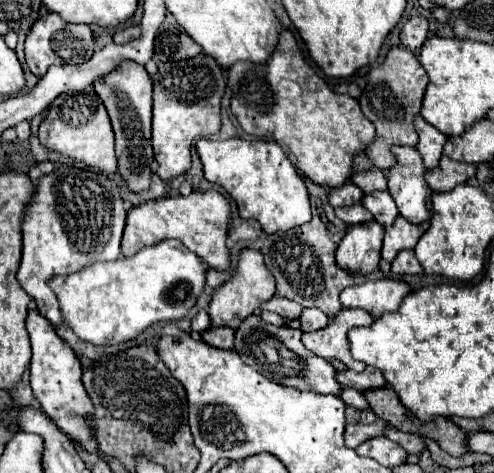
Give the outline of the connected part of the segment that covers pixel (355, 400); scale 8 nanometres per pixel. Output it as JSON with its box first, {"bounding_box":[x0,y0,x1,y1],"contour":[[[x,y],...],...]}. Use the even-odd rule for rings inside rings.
{"bounding_box":[340,386,368,410],"contour":[[[342,386],[342,394],[340,394],[340,398],[342,398],[348,406],[356,406],[358,410],[366,410],[366,408],[368,408],[368,402],[364,400],[362,392],[358,392],[356,388]]]}

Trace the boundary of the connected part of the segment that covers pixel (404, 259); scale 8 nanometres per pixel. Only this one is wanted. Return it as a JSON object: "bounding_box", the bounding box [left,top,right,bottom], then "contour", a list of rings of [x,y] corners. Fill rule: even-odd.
{"bounding_box":[392,250,422,274],"contour":[[[402,250],[400,256],[396,256],[392,262],[392,272],[394,274],[422,274],[422,266],[418,258],[414,256],[414,250]]]}

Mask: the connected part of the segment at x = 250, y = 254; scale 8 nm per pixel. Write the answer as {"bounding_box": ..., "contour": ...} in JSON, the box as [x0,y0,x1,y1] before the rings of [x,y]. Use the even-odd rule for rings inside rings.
{"bounding_box":[208,248,274,328],"contour":[[[250,248],[242,250],[236,274],[232,274],[232,278],[228,278],[212,294],[212,300],[210,300],[210,306],[208,306],[208,314],[212,318],[212,326],[226,324],[230,328],[238,328],[238,324],[244,318],[248,318],[260,304],[270,300],[272,294],[274,294],[274,280],[272,280],[272,274],[268,272],[268,268],[264,264],[262,254],[258,250],[250,250]]]}

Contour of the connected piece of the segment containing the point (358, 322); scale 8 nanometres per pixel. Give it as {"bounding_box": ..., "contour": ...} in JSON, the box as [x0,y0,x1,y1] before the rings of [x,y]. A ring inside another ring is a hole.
{"bounding_box":[302,308,374,372],"contour":[[[342,308],[328,322],[326,328],[320,328],[316,332],[304,332],[302,334],[302,342],[314,354],[318,354],[318,356],[322,356],[326,360],[328,358],[338,358],[350,370],[360,372],[360,370],[366,368],[366,364],[352,358],[350,342],[348,342],[348,330],[356,328],[356,326],[370,326],[372,322],[374,322],[374,318],[368,312],[364,312],[364,310]]]}

